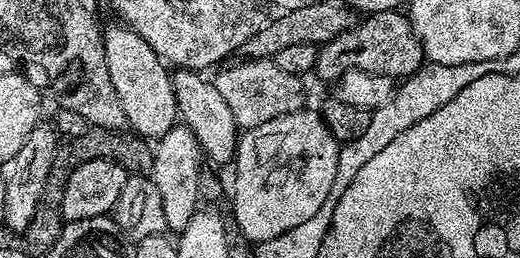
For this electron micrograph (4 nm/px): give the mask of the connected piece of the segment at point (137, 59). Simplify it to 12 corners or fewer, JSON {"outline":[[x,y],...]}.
{"outline":[[123,25],[103,28],[128,127],[160,140],[178,123],[164,60]]}

